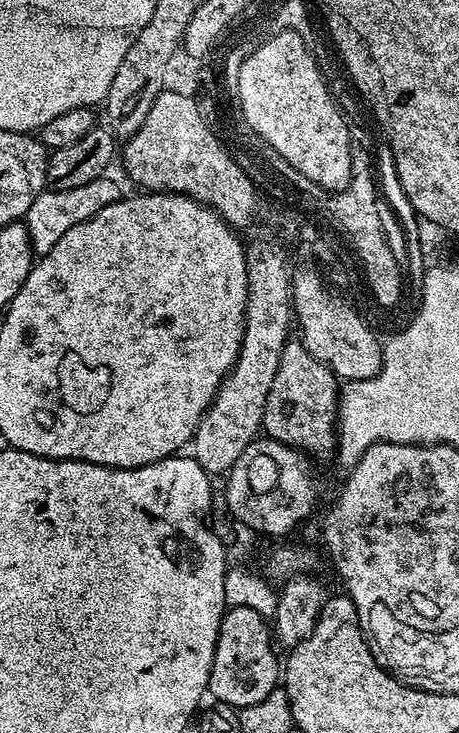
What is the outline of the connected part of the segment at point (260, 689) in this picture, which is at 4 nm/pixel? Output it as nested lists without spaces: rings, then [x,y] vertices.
[[[246,606],[229,607],[220,623],[214,662],[208,679],[211,699],[237,710],[254,706],[254,702],[262,702],[270,690],[277,688],[282,676],[282,668],[278,660],[276,664],[276,652],[272,646],[274,636],[265,617]]]

